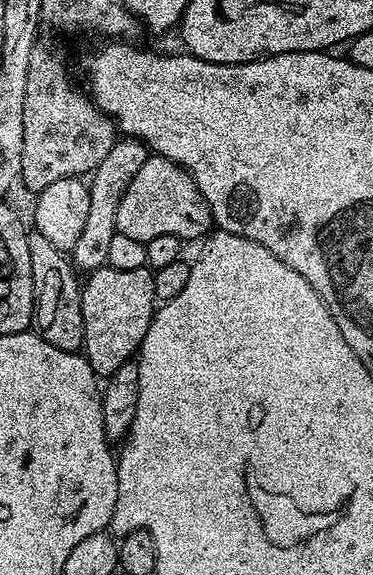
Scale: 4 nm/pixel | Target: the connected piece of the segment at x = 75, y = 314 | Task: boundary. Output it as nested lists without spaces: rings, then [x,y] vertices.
[[[34,229],[27,231],[27,244],[29,245],[29,265],[33,269],[33,281],[35,282],[35,314],[33,316],[35,334],[40,335],[45,341],[49,341],[49,345],[53,345],[57,349],[82,352],[85,341],[85,317],[81,313],[83,293],[80,280],[75,280],[77,271],[72,260],[64,251],[57,249],[57,245],[52,245]]]

